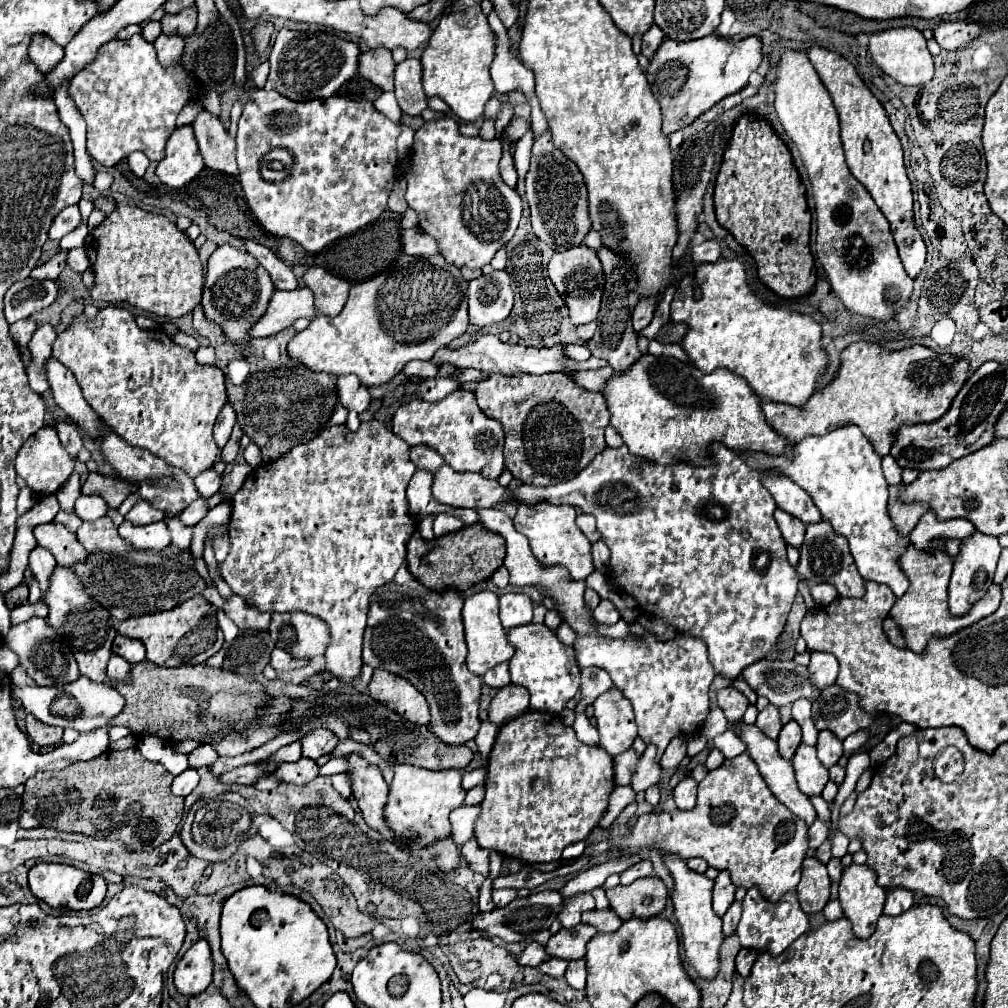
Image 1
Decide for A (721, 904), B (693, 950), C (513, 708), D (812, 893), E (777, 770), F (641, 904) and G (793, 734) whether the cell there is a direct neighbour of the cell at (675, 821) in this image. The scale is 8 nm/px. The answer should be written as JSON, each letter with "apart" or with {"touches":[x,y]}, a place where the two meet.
{"A":{"touches":[729,876]},"B":{"touches":[675,854]},"C":"apart","D":{"touches":[800,874]},"E":{"touches":[772,791]},"F":"apart","G":"apart"}

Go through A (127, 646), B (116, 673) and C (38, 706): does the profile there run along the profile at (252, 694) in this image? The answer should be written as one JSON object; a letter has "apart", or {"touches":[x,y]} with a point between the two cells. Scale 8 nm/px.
{"A":{"touches":[138,662]},"B":{"touches":[121,679]},"C":{"touches":[122,697]}}

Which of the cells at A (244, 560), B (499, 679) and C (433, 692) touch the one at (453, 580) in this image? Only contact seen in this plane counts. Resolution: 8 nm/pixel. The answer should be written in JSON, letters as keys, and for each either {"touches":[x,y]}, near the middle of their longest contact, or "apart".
{"A":{"touches":[406,543]},"B":"apart","C":{"touches":[426,585]}}

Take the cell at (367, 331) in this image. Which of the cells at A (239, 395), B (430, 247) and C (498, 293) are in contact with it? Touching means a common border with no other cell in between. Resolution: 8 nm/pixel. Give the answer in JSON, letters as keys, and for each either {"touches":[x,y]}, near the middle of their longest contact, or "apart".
{"A":{"touches":[303,363]},"B":{"touches":[419,255]},"C":{"touches":[467,304]}}

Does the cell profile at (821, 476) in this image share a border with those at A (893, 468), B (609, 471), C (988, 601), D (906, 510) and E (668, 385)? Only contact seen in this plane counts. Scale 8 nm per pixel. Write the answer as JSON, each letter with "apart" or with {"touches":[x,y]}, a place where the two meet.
{"A":{"touches":[884,474]},"B":{"touches":[748,463]},"C":{"touches":[904,572]},"D":{"touches":[893,521]},"E":{"touches":[770,454]}}

